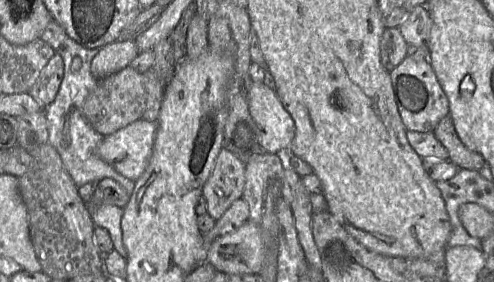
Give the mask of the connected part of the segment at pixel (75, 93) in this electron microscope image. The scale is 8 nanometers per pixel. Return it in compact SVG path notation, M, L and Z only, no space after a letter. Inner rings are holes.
M67 38L62 47L56 50L59 53L64 62L64 76L54 101L44 108L47 119L48 127L48 143L52 145L59 153L62 163L72 178L77 187L80 187L91 181L101 181L104 178L112 178L117 181L127 192L129 197L131 196L135 182L119 174L111 165L103 161L97 155L97 148L104 136L96 132L89 122L87 121L83 106L88 95L93 91L97 85L97 80L91 73L90 66L93 58L99 52L100 48L88 49L75 42L74 40Z

